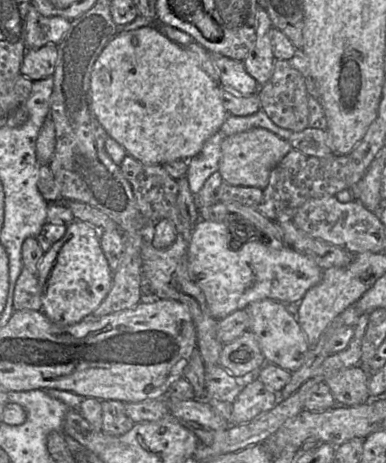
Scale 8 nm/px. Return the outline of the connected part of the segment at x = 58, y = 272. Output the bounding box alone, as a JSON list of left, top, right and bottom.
[37,220,113,325]

